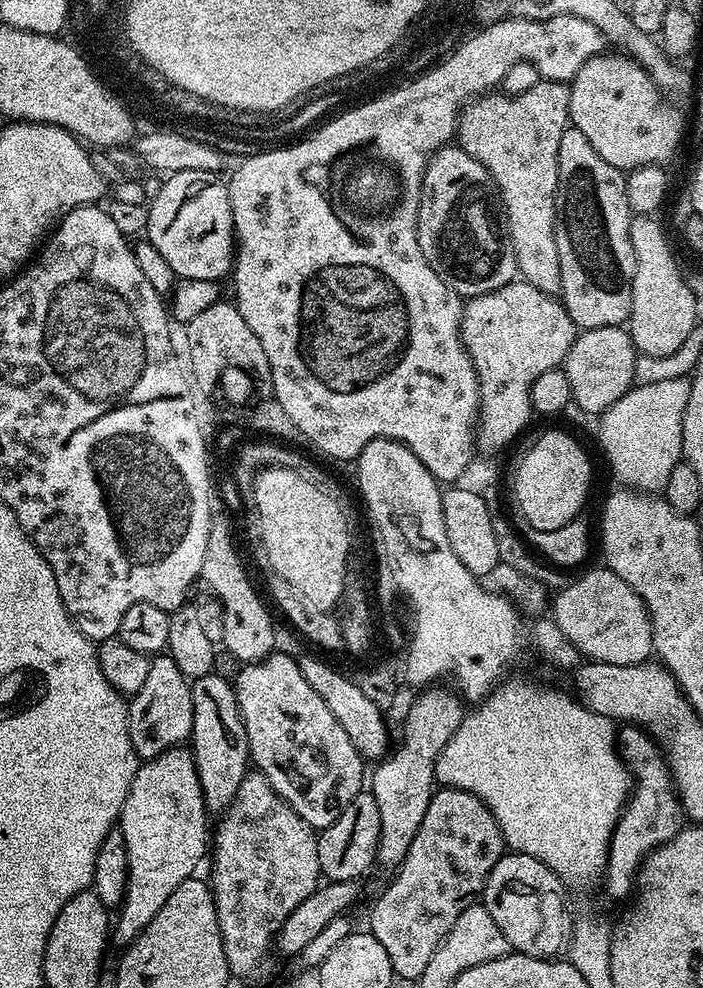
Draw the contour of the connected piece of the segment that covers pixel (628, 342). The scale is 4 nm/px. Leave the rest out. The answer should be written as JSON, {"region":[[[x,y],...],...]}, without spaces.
{"region":[[[602,326],[583,329],[570,346],[562,365],[562,371],[570,382],[575,407],[580,407],[582,411],[589,412],[592,418],[596,418],[601,412],[614,406],[614,402],[618,402],[618,398],[622,398],[622,394],[626,394],[633,387],[637,355],[627,327]]]}

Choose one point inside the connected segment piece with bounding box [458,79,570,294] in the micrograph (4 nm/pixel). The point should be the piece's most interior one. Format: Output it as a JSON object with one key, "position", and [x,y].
{"position":[516,137]}

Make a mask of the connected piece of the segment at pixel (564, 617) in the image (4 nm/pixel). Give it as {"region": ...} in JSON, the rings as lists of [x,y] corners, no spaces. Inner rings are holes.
{"region":[[[599,566],[600,568],[596,568],[584,575],[582,575],[578,580],[574,581],[570,586],[562,589],[555,602],[554,602],[554,624],[555,627],[559,629],[559,631],[563,634],[564,639],[568,641],[570,645],[572,645],[573,649],[578,652],[582,652],[584,657],[594,661],[595,663],[601,664],[610,664],[610,665],[632,665],[632,664],[640,664],[645,663],[653,653],[653,624],[652,619],[649,617],[648,608],[645,606],[644,600],[641,596],[633,589],[632,586],[629,585],[628,582],[625,582],[618,576],[618,574],[614,574],[613,571],[610,571],[606,566]]]}

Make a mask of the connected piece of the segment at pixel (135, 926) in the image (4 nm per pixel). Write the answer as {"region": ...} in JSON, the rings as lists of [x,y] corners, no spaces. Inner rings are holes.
{"region":[[[177,746],[167,748],[158,758],[143,761],[143,763],[137,767],[136,773],[134,774],[134,782],[130,786],[130,794],[126,794],[126,802],[122,806],[118,821],[119,830],[126,838],[126,850],[128,851],[128,885],[126,886],[124,902],[118,909],[118,915],[120,915],[120,917],[118,917],[117,920],[115,917],[114,920],[115,939],[117,936],[118,939],[124,940],[123,942],[131,942],[131,940],[152,921],[154,914],[158,914],[158,910],[162,910],[162,906],[166,906],[166,898],[170,898],[170,894],[174,894],[174,890],[178,890],[178,886],[182,886],[182,882],[191,880],[197,875],[196,867],[198,867],[203,860],[205,863],[206,857],[210,852],[210,824],[208,828],[208,819],[210,819],[210,813],[208,809],[204,807],[204,795],[202,794],[202,786],[198,778],[196,763],[194,762],[191,751],[189,751],[187,747]]]}

